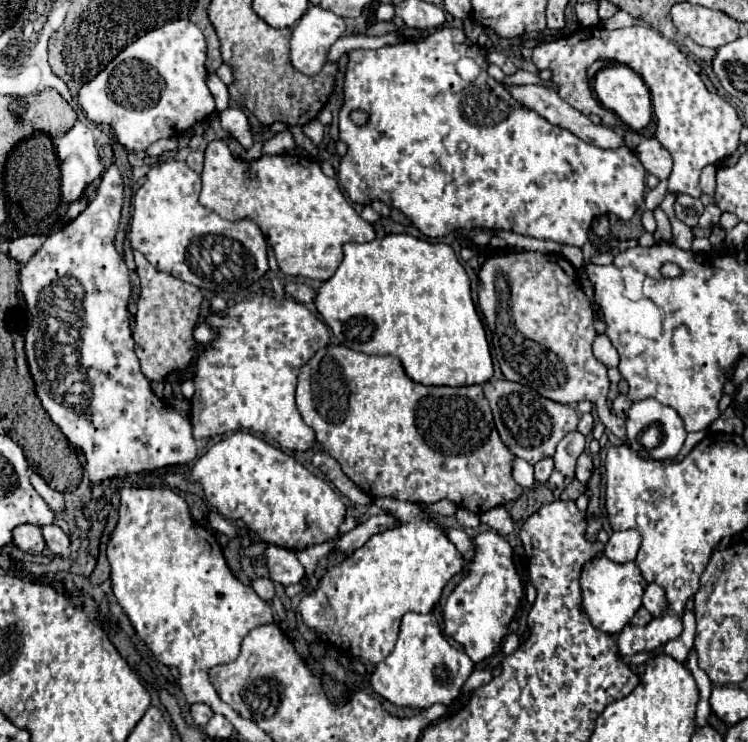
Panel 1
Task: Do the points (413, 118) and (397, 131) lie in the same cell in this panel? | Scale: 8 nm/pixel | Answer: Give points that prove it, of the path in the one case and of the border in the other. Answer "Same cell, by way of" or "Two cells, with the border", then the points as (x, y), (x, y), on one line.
Same cell, by way of (405, 124)

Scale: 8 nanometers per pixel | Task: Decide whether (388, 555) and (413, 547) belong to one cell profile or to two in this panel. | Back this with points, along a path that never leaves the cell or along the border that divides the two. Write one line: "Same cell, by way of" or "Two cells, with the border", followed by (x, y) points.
Same cell, by way of (398, 543)

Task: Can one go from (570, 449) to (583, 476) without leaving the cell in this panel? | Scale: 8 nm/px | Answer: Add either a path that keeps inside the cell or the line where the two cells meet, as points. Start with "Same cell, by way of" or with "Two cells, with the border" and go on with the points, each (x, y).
Two cells, with the border (575, 478), (576, 463), (578, 457), (583, 452), (587, 451)

